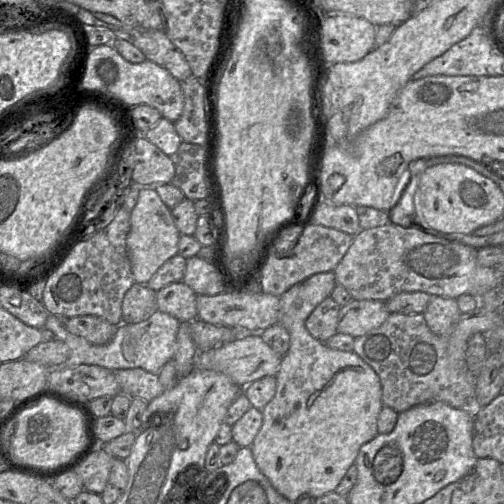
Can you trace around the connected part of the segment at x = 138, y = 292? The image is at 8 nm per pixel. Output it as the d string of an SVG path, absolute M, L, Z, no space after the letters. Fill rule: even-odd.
M134 283L122 301L122 323L135 324L152 316L158 310L156 292L146 284Z

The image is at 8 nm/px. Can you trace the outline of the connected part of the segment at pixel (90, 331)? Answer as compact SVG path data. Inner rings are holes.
M95 315L71 317L65 325L65 328L70 333L80 336L96 345L108 343L115 335L117 327Z

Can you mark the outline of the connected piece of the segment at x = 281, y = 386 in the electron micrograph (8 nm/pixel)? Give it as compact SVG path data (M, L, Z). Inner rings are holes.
M321 272L294 285L280 296L279 324L290 335L290 347L275 376L276 394L262 410L262 426L251 449L259 470L282 496L291 501L296 501L302 495L316 499L333 492L347 470L355 464L360 448L379 434L378 417L384 405L378 374L354 351L332 349L315 339L306 328L308 317L331 295L335 286L334 272Z

